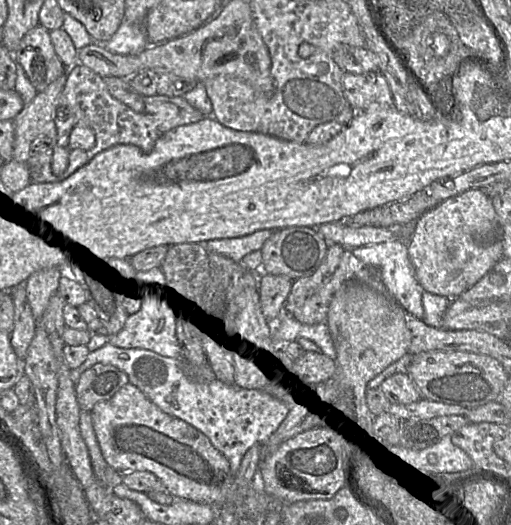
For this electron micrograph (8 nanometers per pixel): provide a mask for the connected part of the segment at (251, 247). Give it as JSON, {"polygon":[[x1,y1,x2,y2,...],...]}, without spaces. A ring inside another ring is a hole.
{"polygon":[[264,229,242,237,214,239,205,242,205,249,208,252,219,253,235,262,242,263,245,255,252,251,261,250,273,232,273,230]]}

